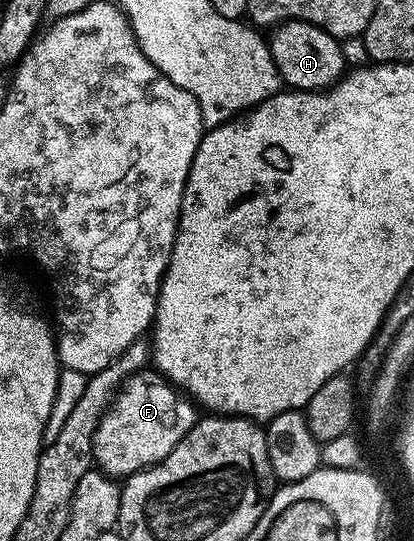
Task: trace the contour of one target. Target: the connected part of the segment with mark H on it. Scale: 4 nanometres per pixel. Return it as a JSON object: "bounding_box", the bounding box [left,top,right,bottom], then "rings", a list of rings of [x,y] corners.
{"bounding_box":[269,21,347,91],"rings":[[[283,21],[269,34],[270,54],[278,68],[278,76],[290,89],[321,91],[329,89],[347,72],[346,57],[339,38],[307,21]]]}

